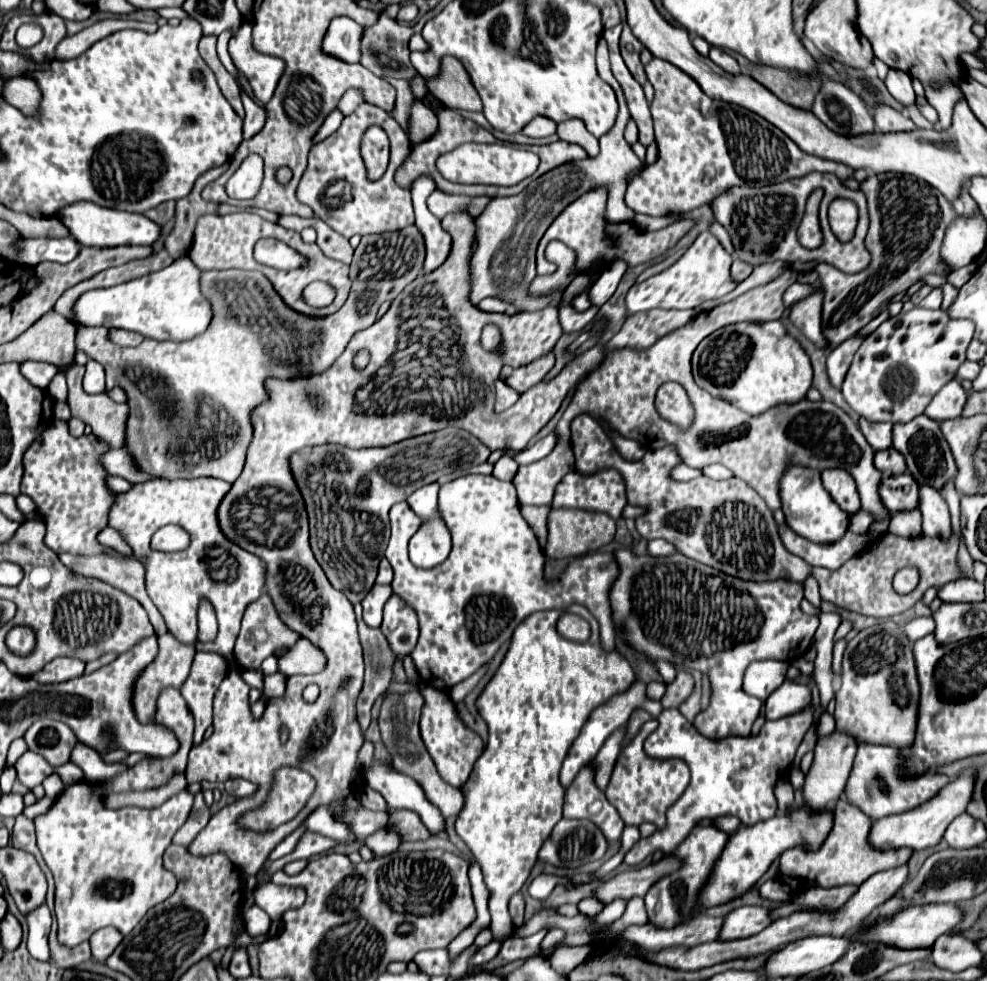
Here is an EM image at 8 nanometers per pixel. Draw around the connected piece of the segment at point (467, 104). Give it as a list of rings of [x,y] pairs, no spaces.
[[[442,58],[439,76],[427,80],[429,91],[450,109],[480,112],[483,109],[479,94],[457,58]]]

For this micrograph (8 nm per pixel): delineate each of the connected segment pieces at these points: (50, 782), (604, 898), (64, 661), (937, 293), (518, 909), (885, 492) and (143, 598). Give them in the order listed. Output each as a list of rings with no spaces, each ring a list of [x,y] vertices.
[[[51,774],[49,778],[45,778],[43,780],[43,788],[45,788],[45,792],[47,792],[47,796],[51,798],[51,800],[55,800],[61,792],[63,792],[63,782],[61,782],[61,778],[57,776],[57,774]]]
[[[663,858],[659,862],[653,862],[643,868],[631,868],[631,870],[621,870],[617,876],[609,880],[601,880],[599,886],[593,890],[593,896],[601,904],[611,904],[615,898],[631,900],[635,896],[645,896],[645,892],[665,874],[677,870],[679,862],[677,858]]]
[[[59,656],[59,658],[53,658],[49,664],[45,664],[39,672],[35,672],[33,678],[37,678],[37,682],[43,682],[43,684],[55,684],[55,682],[65,682],[69,678],[77,678],[83,674],[83,670],[85,670],[83,660]]]
[[[933,288],[921,302],[919,306],[921,308],[941,308],[941,300],[943,300],[943,294],[939,288]]]
[[[513,894],[513,898],[509,900],[509,914],[511,914],[513,928],[519,928],[523,924],[523,914],[525,914],[525,898],[523,898],[523,894]]]
[[[909,472],[899,476],[883,476],[879,484],[879,498],[889,512],[901,512],[917,508],[917,482]]]
[[[69,552],[59,554],[61,562],[71,568],[77,574],[85,574],[89,578],[97,578],[103,580],[115,588],[119,588],[129,596],[135,598],[146,610],[155,634],[161,636],[167,632],[167,626],[163,622],[163,618],[159,616],[159,610],[153,606],[153,602],[149,602],[148,594],[145,594],[145,570],[143,566],[135,560],[129,558],[113,558],[107,554],[93,554],[93,556],[75,556]]]

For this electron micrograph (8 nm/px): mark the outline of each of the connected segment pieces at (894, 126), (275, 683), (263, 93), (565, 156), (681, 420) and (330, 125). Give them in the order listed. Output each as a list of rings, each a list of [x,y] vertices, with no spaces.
[[[883,104],[875,106],[875,132],[879,132],[879,134],[911,132],[915,128],[917,126],[909,118],[905,118],[901,112],[897,112],[889,106],[883,106]]]
[[[281,672],[263,674],[263,696],[279,698],[281,694],[285,694],[285,676]]]
[[[251,16],[243,18],[245,20],[241,22],[241,28],[229,40],[229,54],[237,70],[249,80],[255,98],[267,104],[277,86],[277,78],[281,78],[285,62],[275,56],[261,54],[251,46]]]
[[[551,142],[547,146],[531,146],[531,152],[535,152],[541,158],[539,170],[535,172],[535,176],[541,176],[545,172],[549,172],[559,164],[565,164],[569,160],[581,160],[585,156],[585,150],[581,150],[579,146],[573,146],[569,142]]]
[[[675,382],[660,386],[655,406],[662,418],[669,418],[679,426],[687,426],[693,420],[693,408],[689,406],[689,398],[685,398],[685,390],[681,390],[681,386],[677,386]]]
[[[333,110],[333,112],[325,118],[325,122],[323,122],[323,126],[317,130],[317,134],[313,136],[313,142],[311,142],[311,144],[317,144],[317,142],[325,140],[325,136],[333,134],[333,132],[341,126],[341,120],[343,120],[343,114],[341,114],[339,110]]]

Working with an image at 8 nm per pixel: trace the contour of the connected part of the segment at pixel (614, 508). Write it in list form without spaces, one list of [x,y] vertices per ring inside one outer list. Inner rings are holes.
[[[599,470],[595,474],[579,474],[569,472],[555,488],[553,504],[555,508],[583,508],[593,512],[607,512],[611,518],[621,518],[623,508],[627,506],[625,498],[625,480],[617,470]]]

